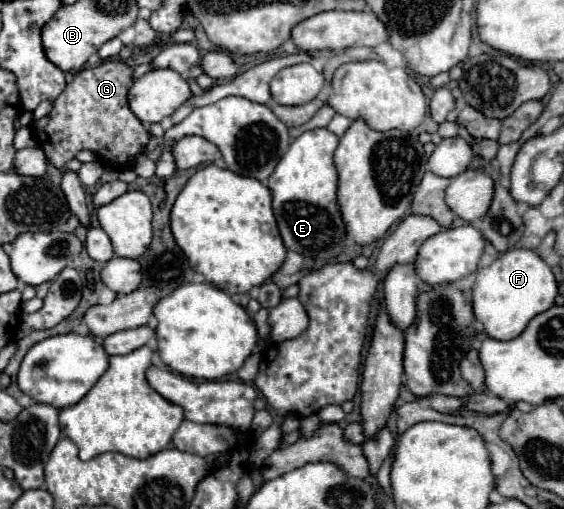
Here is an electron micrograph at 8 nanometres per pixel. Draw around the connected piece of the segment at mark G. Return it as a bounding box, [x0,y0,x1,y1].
[32,60,150,170]

